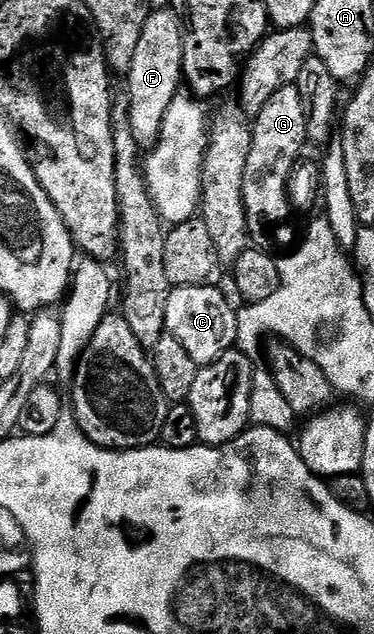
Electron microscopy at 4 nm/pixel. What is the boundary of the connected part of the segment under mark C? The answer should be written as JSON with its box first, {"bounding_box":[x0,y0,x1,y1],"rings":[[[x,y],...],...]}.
{"bounding_box":[166,286,237,367],"rings":[[[173,286],[169,292],[166,331],[174,336],[174,340],[182,343],[182,348],[186,348],[186,352],[190,352],[191,358],[201,367],[210,365],[214,360],[218,360],[218,356],[222,356],[237,345],[236,310],[228,303],[228,298],[222,291],[223,289],[214,286]]]}

